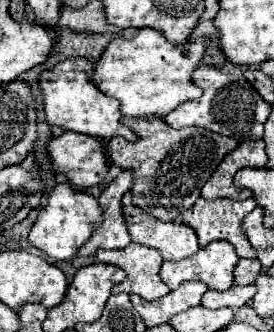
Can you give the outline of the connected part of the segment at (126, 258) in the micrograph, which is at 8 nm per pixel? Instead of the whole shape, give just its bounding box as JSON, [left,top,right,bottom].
[96,244,170,300]

